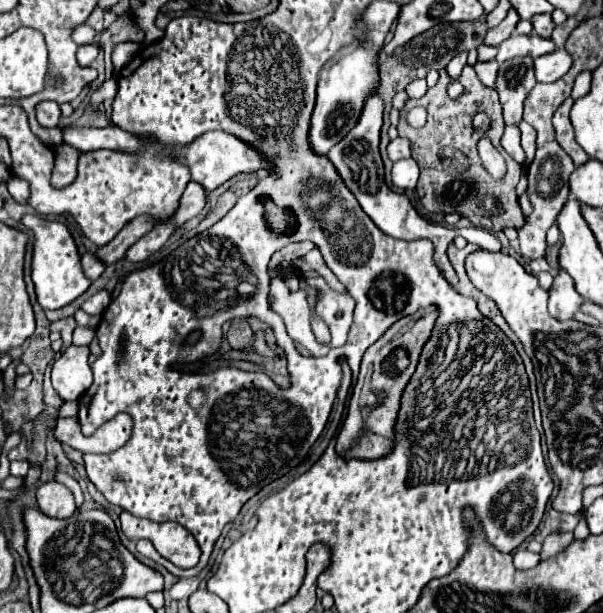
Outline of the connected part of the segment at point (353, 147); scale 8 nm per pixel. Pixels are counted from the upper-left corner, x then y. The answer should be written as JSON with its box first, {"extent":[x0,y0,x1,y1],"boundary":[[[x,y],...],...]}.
{"extent":[328,94,502,288],"boundary":[[[374,94],[364,110],[362,110],[362,116],[358,120],[358,124],[336,144],[330,148],[328,156],[332,160],[332,164],[336,166],[338,174],[342,176],[342,180],[346,182],[346,186],[350,188],[350,192],[356,196],[356,200],[360,202],[362,210],[372,218],[372,222],[388,236],[392,238],[398,238],[398,240],[430,240],[434,242],[434,254],[436,254],[436,266],[438,270],[442,272],[442,276],[456,288],[458,286],[458,278],[456,278],[456,272],[446,256],[446,246],[454,240],[454,236],[463,236],[467,242],[474,243],[482,249],[486,249],[491,252],[498,252],[502,248],[500,240],[486,232],[484,228],[474,228],[474,226],[466,228],[444,228],[440,224],[430,224],[426,222],[416,210],[414,206],[410,204],[410,200],[404,196],[404,194],[398,194],[398,192],[392,192],[386,182],[384,182],[384,166],[382,166],[382,158],[380,158],[380,152],[378,152],[378,140],[380,140],[380,128],[382,128],[382,110],[384,110],[384,104],[380,100],[378,94]]]}

